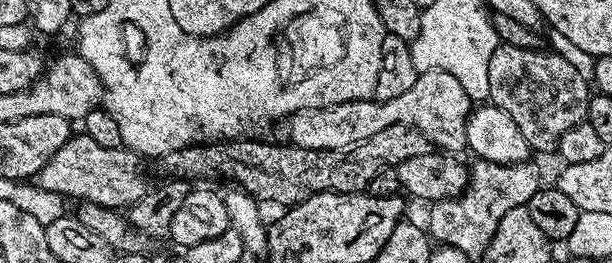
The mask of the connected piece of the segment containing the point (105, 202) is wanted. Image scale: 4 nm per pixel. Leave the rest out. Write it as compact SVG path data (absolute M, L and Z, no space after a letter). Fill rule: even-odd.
M85 132L76 133L41 168L37 186L45 192L53 192L64 200L86 200L110 210L122 211L141 200L149 191L147 174L143 171L144 159L134 150L101 148Z

